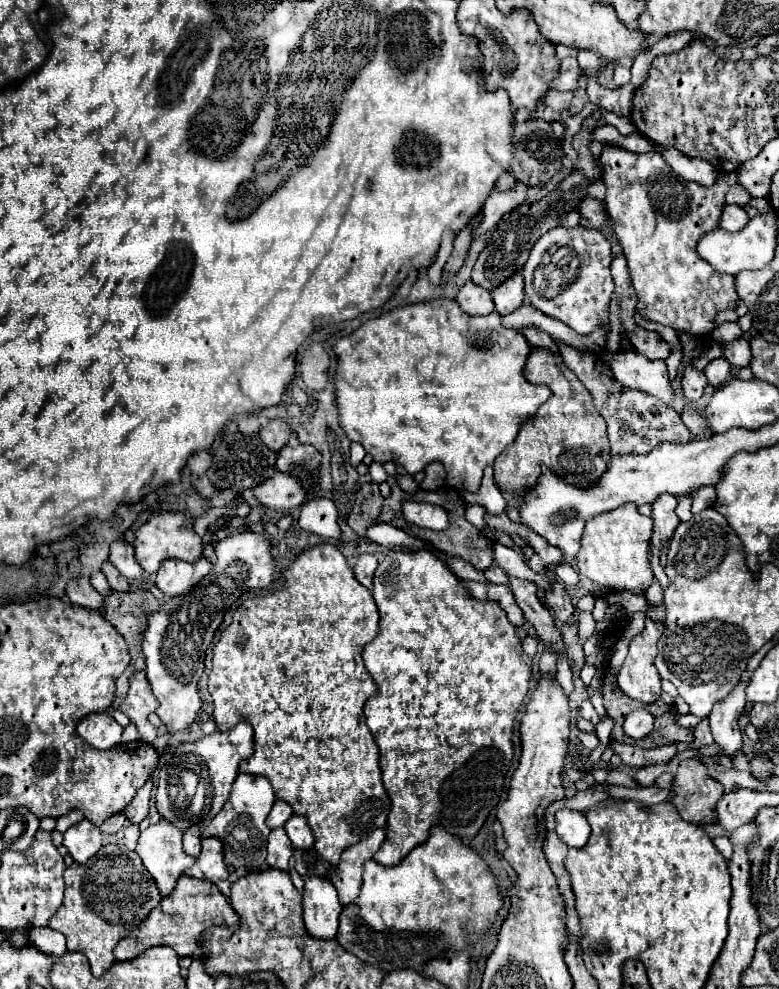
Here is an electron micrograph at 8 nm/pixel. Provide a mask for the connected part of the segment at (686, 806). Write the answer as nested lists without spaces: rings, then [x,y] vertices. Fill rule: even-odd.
[[[681,760],[673,782],[673,804],[681,816],[697,826],[717,822],[715,804],[723,796],[723,786],[707,776],[707,766],[697,760]]]

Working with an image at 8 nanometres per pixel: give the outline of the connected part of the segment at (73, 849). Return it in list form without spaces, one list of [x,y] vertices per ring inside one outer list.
[[[81,820],[63,834],[63,846],[77,864],[85,864],[101,848],[101,830],[93,822]]]

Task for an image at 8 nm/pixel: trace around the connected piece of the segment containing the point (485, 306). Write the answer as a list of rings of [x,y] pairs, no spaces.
[[[467,280],[465,286],[459,290],[457,302],[459,302],[461,310],[467,312],[469,316],[485,316],[495,310],[491,294],[485,288],[473,284],[471,280]]]

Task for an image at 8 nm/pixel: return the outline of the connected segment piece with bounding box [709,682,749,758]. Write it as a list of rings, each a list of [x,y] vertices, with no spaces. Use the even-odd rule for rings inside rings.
[[[739,682],[731,694],[727,694],[723,700],[719,700],[711,714],[709,714],[709,722],[711,722],[711,732],[715,742],[725,750],[725,754],[729,758],[733,758],[733,754],[737,750],[741,750],[743,742],[741,742],[741,728],[739,728],[739,716],[745,712],[747,706],[747,696],[745,696],[745,688],[749,682]]]

